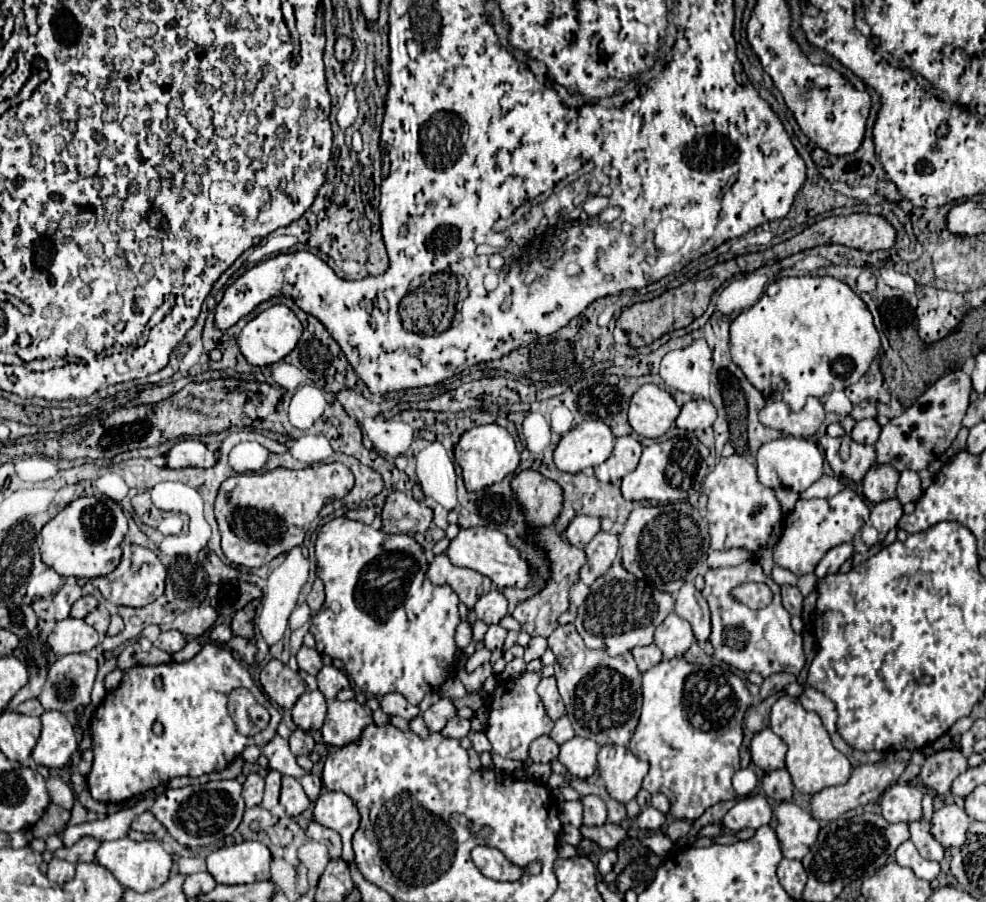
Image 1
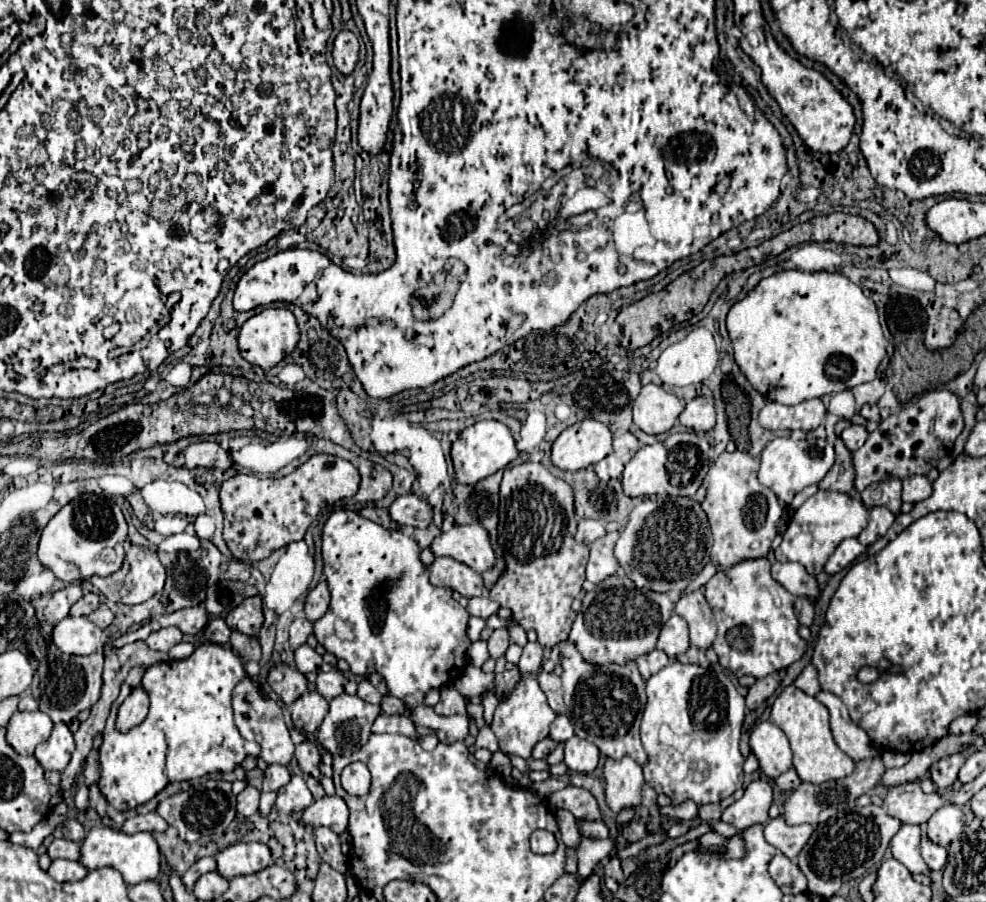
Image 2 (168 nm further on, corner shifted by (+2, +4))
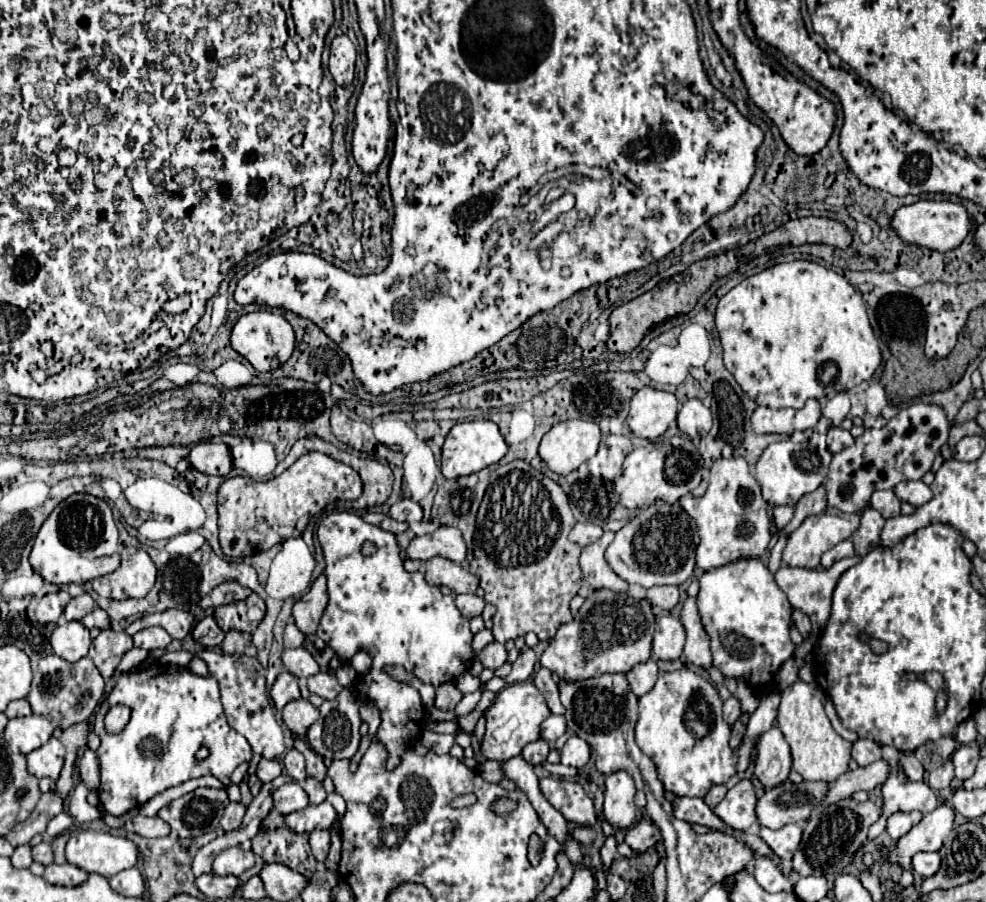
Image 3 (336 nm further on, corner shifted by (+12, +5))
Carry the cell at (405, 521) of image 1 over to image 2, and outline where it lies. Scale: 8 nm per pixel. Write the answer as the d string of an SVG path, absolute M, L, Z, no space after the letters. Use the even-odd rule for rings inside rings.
M404 494L390 506L390 516L402 526L428 528L432 524L432 506L426 500L420 500L416 494Z

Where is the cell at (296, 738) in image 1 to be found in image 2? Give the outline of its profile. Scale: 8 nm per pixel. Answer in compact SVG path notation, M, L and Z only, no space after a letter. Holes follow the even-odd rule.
M302 742L300 746L296 746L296 760L298 766L304 774L310 774L314 778L320 776L320 762L322 762L322 754L318 750L318 746L314 742Z

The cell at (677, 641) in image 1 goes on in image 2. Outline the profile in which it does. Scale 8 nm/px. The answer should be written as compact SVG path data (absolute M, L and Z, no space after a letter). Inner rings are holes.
M672 614L660 632L658 650L664 650L670 660L676 660L680 654L684 654L688 650L688 646L690 646L688 624L678 614Z

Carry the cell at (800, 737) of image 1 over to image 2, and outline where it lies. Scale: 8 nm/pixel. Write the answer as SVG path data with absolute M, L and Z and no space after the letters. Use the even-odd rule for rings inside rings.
M794 684L784 688L772 706L772 722L784 730L794 752L794 768L802 782L822 784L828 780L840 780L854 770L854 760L844 754L830 732L830 714L828 708L818 702L814 696L808 696Z

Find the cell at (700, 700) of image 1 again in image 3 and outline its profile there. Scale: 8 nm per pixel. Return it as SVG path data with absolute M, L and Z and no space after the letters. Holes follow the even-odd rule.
M690 669L660 673L656 685L640 697L636 743L654 761L664 789L682 797L706 797L714 785L736 775L736 753L728 747L730 725L722 715L722 697L714 683Z

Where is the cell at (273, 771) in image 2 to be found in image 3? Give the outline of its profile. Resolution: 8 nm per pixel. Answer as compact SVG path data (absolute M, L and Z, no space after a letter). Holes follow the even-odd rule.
M262 759L262 761L258 763L256 775L260 777L262 783L268 783L268 781L276 779L278 775L282 775L282 767L280 767L278 761L266 761L266 759Z

